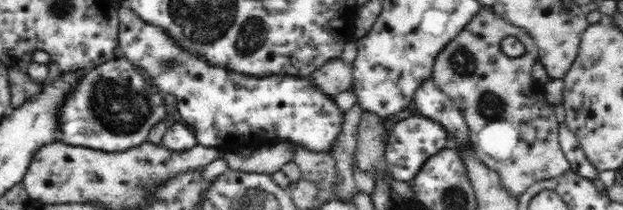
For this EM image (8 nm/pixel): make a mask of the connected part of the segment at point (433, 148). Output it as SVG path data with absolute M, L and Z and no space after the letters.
M410 115L405 120L396 122L388 135L385 151L386 170L392 178L407 182L431 155L446 147L450 147L448 132L440 122L422 115Z

